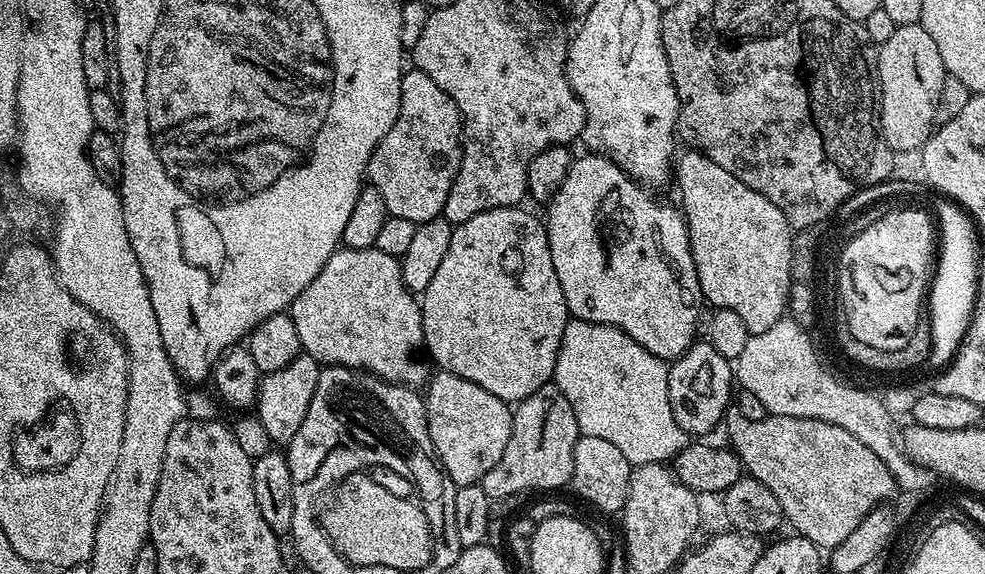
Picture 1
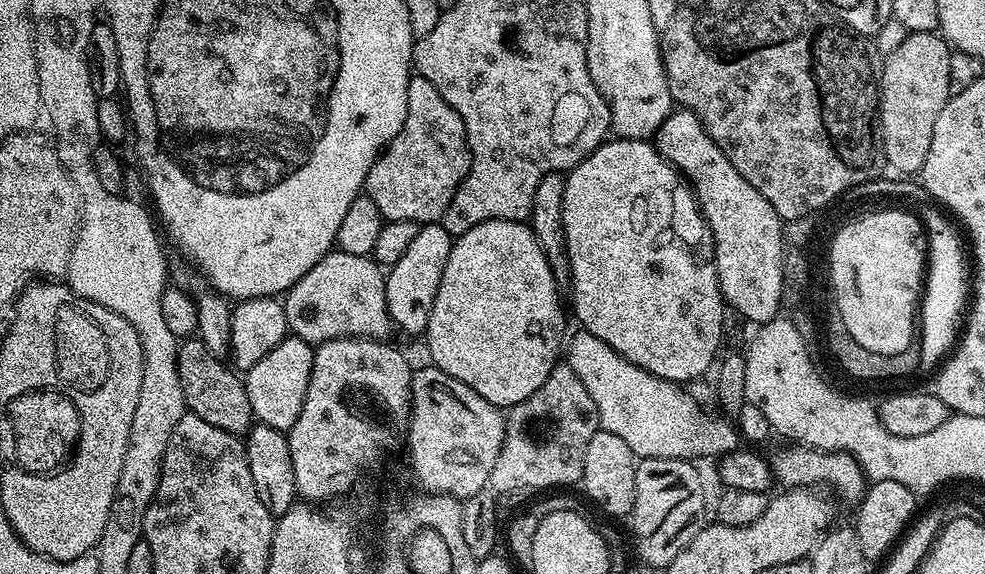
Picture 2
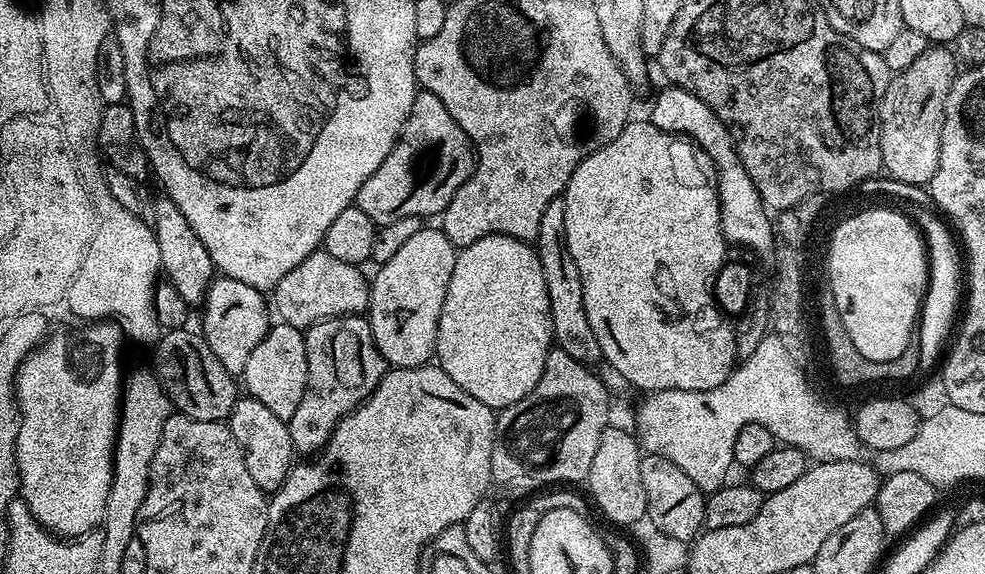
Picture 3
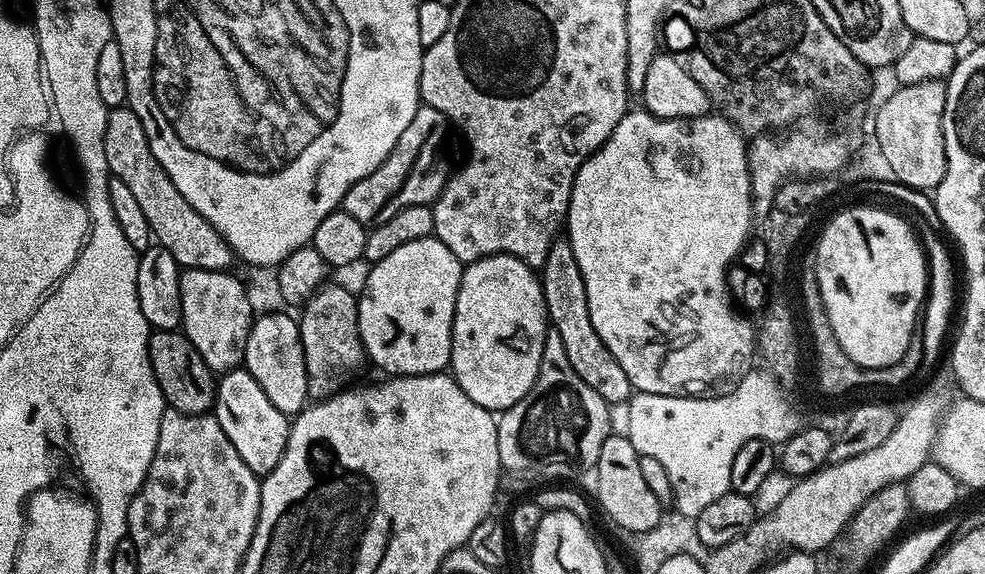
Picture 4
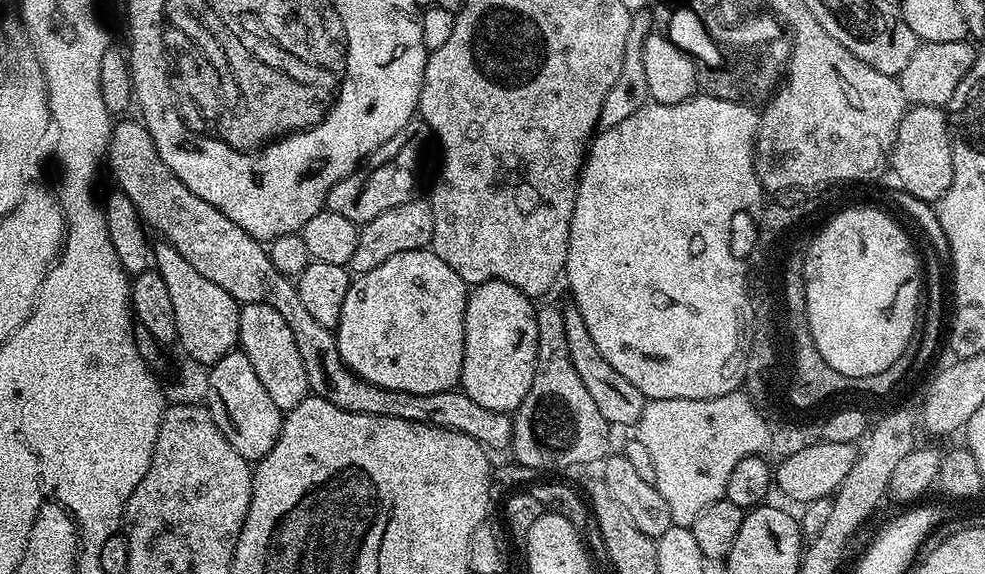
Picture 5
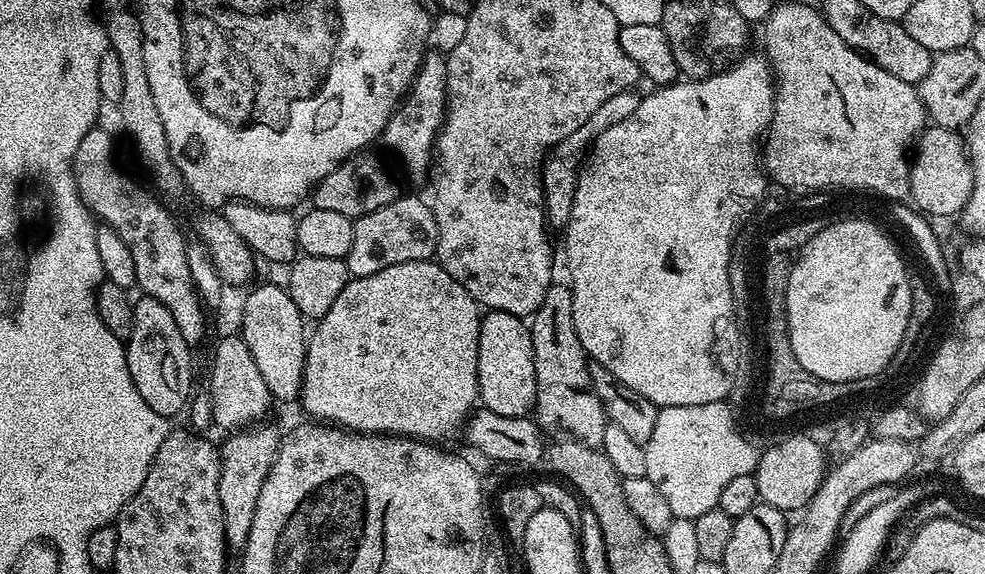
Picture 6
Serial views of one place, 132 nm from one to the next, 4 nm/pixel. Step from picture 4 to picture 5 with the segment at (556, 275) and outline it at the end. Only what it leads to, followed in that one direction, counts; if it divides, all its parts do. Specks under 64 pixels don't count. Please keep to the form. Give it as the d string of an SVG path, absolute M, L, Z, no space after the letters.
M575 306L564 308L564 321L566 322L566 346L570 346L570 362L574 362L574 370L578 370L578 378L586 386L590 398L594 398L594 406L598 406L598 414L606 418L610 426L616 424L628 424L635 426L642 418L642 410L646 403L646 398L638 390L638 386L630 386L627 378L622 378L606 358L598 351L598 346L594 346L594 338L590 338L590 330L586 330L586 322L582 314Z

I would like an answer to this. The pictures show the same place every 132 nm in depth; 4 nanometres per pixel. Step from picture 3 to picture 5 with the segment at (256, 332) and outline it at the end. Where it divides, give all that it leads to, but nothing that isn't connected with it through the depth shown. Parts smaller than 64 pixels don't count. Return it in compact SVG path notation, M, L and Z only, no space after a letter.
M163 242L154 248L154 270L166 282L166 291L174 305L174 322L176 323L176 340L184 347L183 355L199 363L211 366L218 363L228 352L237 347L240 339L241 305L234 297L226 294L222 286L214 286L210 278L202 278L174 246Z

